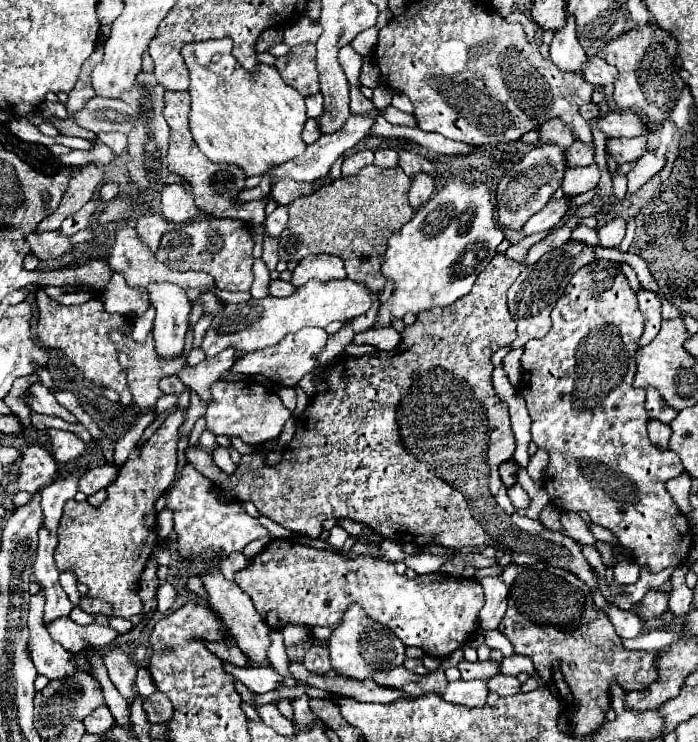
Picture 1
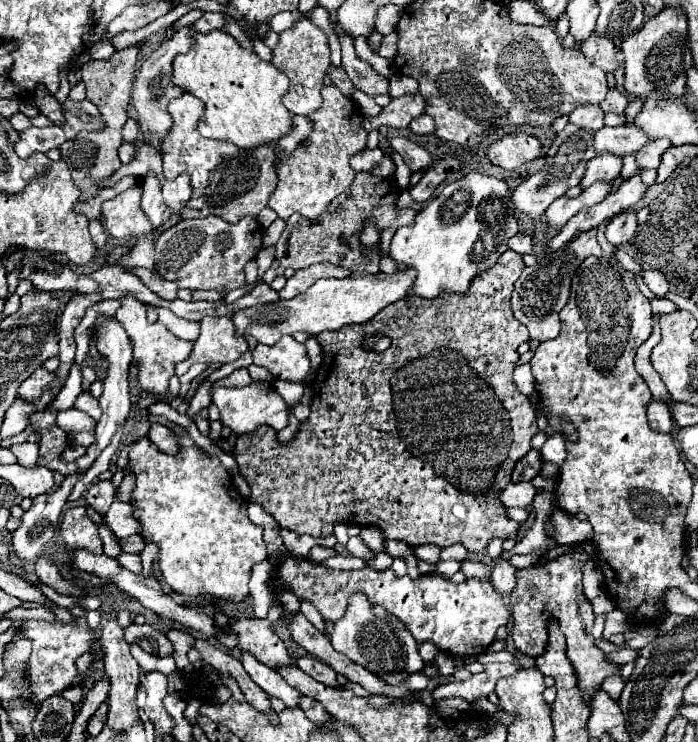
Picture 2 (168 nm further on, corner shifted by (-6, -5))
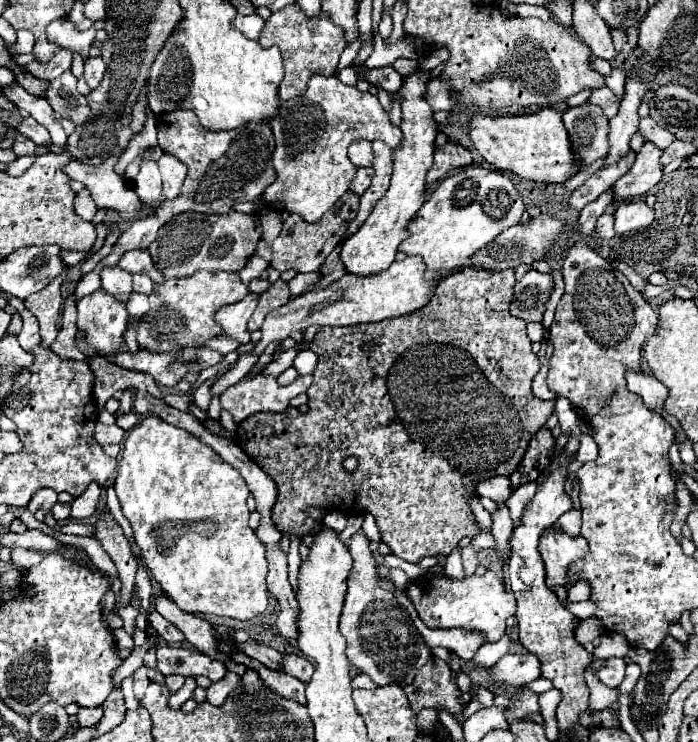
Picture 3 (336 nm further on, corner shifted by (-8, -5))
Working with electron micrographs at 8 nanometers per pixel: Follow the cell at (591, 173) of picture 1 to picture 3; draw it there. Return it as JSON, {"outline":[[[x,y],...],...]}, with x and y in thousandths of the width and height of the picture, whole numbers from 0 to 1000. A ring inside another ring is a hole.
{"outline":[[[897,106],[897,125],[888,139],[885,155],[874,160],[874,179],[871,179],[871,193],[874,204],[868,209],[865,222],[877,222],[885,217],[885,212],[897,212],[903,204],[903,187],[914,177],[914,144],[917,136],[926,125],[926,115],[914,106]]]}

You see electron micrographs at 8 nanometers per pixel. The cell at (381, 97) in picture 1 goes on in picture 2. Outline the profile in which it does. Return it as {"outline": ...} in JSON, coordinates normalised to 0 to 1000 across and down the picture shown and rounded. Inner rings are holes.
{"outline":[[[567,101],[559,104],[559,131],[573,131],[573,128],[585,128],[585,125],[596,125],[599,123],[599,109],[582,101]]]}

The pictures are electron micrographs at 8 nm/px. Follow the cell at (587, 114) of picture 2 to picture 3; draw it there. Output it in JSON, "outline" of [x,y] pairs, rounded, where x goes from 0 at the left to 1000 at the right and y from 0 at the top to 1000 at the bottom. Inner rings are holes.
{"outline":[[[871,117],[851,123],[851,125],[845,128],[842,139],[848,139],[848,142],[857,142],[860,147],[865,147],[865,152],[871,155],[871,160],[877,160],[877,158],[883,155],[883,150],[885,150],[885,136],[883,136],[880,125],[877,125]]]}

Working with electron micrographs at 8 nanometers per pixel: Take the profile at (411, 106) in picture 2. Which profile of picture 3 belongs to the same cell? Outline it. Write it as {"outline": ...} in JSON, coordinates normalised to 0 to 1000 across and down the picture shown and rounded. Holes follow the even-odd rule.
{"outline":[[[619,106],[613,112],[610,136],[619,144],[619,150],[645,150],[645,144],[650,142],[650,133],[645,128],[645,115],[633,112],[630,106]]]}

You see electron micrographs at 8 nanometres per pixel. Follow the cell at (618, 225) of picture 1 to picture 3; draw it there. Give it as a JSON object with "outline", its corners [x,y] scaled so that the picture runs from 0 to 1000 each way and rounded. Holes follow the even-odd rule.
{"outline":[[[923,271],[888,274],[880,287],[880,311],[883,317],[905,314],[920,306],[928,306],[937,298],[937,284]]]}

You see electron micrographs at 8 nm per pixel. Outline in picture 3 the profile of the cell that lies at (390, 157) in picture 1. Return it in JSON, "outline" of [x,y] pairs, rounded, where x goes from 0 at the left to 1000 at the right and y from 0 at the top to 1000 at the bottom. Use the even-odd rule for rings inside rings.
{"outline":[[[519,225],[519,228],[513,228],[513,233],[510,233],[501,255],[510,255],[510,260],[519,263],[519,260],[530,252],[533,239],[536,239],[536,228],[533,228],[533,225]]]}

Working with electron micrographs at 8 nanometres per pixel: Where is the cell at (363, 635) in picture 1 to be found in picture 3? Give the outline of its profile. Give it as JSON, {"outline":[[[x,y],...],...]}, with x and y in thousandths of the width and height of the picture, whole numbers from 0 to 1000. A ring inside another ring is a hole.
{"outline":[[[513,716],[501,726],[499,740],[507,753],[507,764],[499,778],[499,799],[487,829],[487,853],[493,856],[499,869],[496,885],[539,923],[582,926],[587,923],[587,918],[593,918],[596,904],[619,885],[619,880],[605,864],[599,848],[593,848],[593,837],[585,821],[567,807],[567,799],[542,791],[539,753],[527,740],[527,726],[519,716]]]}

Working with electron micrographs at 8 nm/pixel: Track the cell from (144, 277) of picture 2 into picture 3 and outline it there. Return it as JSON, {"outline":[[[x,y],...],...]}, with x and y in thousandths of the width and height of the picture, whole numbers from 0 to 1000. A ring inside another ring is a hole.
{"outline":[[[186,338],[186,341],[181,341],[175,346],[175,352],[169,354],[169,360],[183,365],[183,368],[215,368],[221,363],[212,338]]]}

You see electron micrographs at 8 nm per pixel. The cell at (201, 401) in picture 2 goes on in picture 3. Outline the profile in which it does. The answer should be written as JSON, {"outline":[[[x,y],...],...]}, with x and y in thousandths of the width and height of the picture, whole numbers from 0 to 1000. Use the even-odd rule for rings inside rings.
{"outline":[[[358,476],[344,478],[341,487],[332,489],[332,495],[304,516],[304,522],[301,522],[301,532],[309,535],[309,532],[315,532],[318,527],[324,527],[327,522],[332,522],[335,516],[341,516],[344,511],[350,511],[367,487],[370,487],[370,481],[361,481]]]}

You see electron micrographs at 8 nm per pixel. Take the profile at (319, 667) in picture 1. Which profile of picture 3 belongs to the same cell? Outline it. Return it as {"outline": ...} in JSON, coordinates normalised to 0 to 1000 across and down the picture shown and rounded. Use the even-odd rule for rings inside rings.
{"outline":[[[410,883],[410,891],[407,891],[407,904],[418,912],[427,912],[433,920],[441,920],[447,907],[450,907],[450,896],[438,888],[438,885],[430,885],[430,883]]]}

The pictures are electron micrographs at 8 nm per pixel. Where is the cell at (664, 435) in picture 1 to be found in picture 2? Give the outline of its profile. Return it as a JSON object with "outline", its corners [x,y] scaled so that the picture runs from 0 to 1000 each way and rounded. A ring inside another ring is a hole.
{"outline":[[[934,538],[928,543],[928,570],[934,578],[940,581],[963,581],[966,570],[963,570],[963,562],[960,562],[960,554],[957,554],[957,546],[951,546],[948,540],[940,540]]]}

